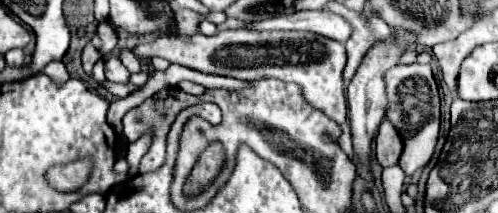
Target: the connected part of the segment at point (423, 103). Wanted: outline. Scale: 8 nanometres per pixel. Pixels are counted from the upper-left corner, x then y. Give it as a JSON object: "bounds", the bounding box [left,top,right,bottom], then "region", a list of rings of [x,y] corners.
{"bounds":[386,64,440,176],"region":[[[408,64],[394,66],[386,72],[386,94],[388,94],[388,110],[386,120],[394,124],[394,128],[402,134],[404,152],[400,158],[400,168],[406,176],[412,176],[416,170],[426,166],[430,160],[438,132],[440,132],[440,96],[438,86],[432,76],[430,64]]]}

